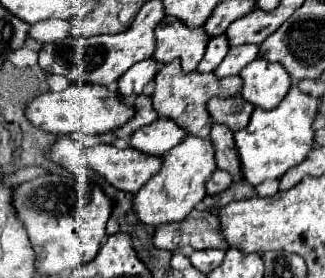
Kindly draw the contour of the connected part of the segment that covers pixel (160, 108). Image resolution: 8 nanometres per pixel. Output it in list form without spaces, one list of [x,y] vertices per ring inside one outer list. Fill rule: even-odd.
[[[179,59],[159,67],[153,81],[155,81],[155,91],[151,95],[153,109],[159,115],[175,121],[179,127],[183,127],[187,135],[201,137],[201,139],[209,137],[209,127],[211,127],[211,117],[207,113],[207,101],[211,97],[233,97],[243,87],[243,81],[239,77],[217,79],[213,73],[197,73],[197,71],[183,73]]]

